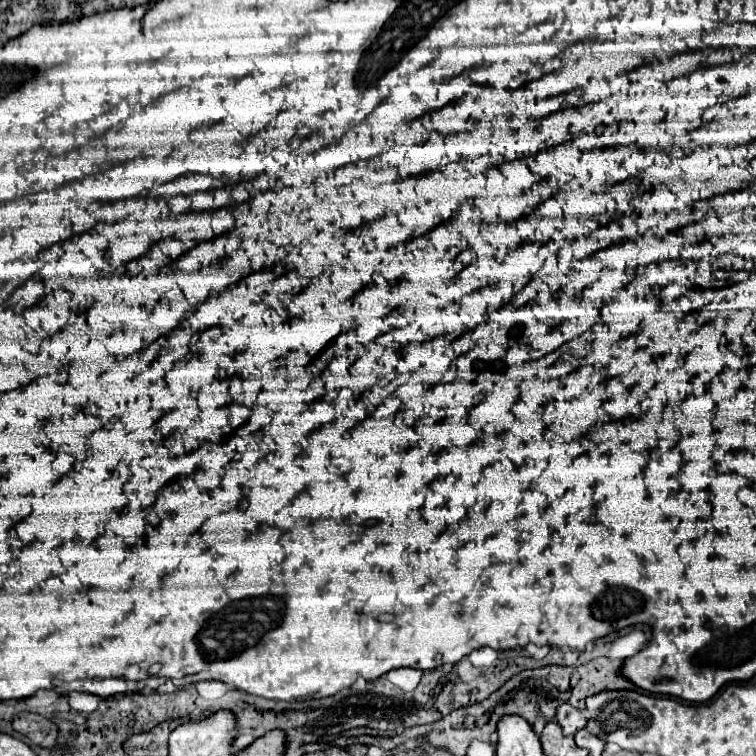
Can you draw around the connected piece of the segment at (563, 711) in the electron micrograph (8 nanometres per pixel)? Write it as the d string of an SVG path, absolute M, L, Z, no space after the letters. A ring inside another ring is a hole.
M561 704L561 706L557 708L557 722L559 722L559 726L565 730L565 734L575 734L577 730L585 728L587 716L585 716L581 710L573 708L573 706Z

